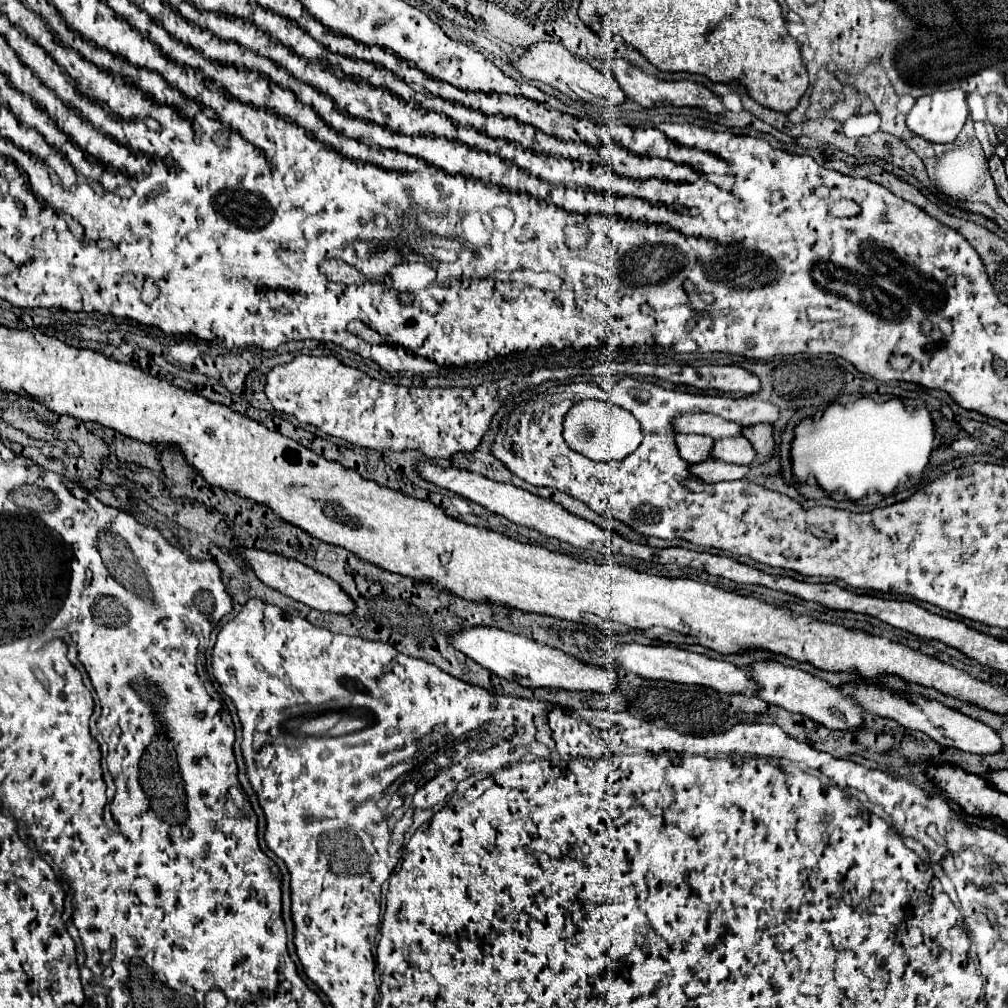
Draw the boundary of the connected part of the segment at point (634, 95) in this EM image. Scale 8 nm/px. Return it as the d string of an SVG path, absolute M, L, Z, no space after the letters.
M595 59L593 67L597 71L611 71L621 87L621 91L627 95L627 99L637 101L643 107L657 107L657 105L677 105L677 107L703 107L711 113L723 113L723 105L719 101L719 97L715 93L711 93L705 85L693 83L693 81L661 81L653 75L647 75L643 69L639 69L637 65L629 63L627 59L613 59L613 61L605 61L605 59Z

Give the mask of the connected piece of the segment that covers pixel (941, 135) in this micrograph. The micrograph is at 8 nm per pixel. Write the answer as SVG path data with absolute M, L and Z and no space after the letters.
M963 89L935 91L915 101L907 115L907 127L931 143L953 143L969 115L967 93Z

